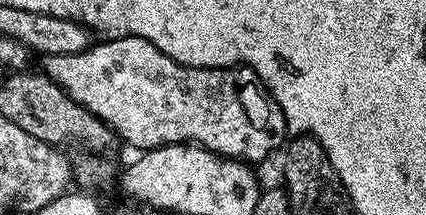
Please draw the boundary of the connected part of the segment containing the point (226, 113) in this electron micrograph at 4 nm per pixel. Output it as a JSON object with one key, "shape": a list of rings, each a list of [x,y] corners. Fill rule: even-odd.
{"shape":[[[110,37],[100,43],[102,45],[90,44],[88,49],[73,55],[44,58],[43,72],[75,103],[107,123],[120,140],[122,137],[137,151],[158,149],[161,145],[199,143],[202,149],[209,149],[212,153],[254,163],[282,148],[287,137],[283,113],[275,99],[265,92],[265,86],[253,69],[245,65],[231,65],[227,69],[180,65],[175,63],[175,59],[163,55],[159,47],[138,37]]]}

